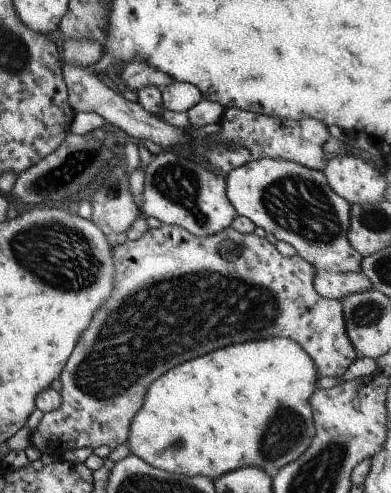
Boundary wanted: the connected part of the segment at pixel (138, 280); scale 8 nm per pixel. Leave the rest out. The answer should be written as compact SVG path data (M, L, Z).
M161 225L160 228L148 229L140 238L134 241L126 241L120 246L116 246L112 250L112 268L114 268L114 276L112 276L112 292L110 296L106 296L106 304L98 308L98 312L92 316L92 322L88 324L88 328L80 334L80 339L76 340L72 353L68 356L64 368L61 369L59 379L62 388L60 389L60 406L51 412L44 412L42 419L38 422L38 426L31 431L30 444L38 449L41 453L51 453L53 455L60 454L65 450L74 450L76 448L88 447L98 448L98 446L107 446L115 449L117 446L126 443L128 436L128 426L130 420L136 415L140 409L148 384L152 380L156 380L158 376L162 376L166 370L174 368L180 362L186 362L190 358L196 358L200 354L206 354L210 350L222 348L226 344L234 344L234 342L254 342L254 340L266 340L266 338L290 338L294 340L312 360L312 364L316 366L316 374L319 377L337 378L344 375L348 366L355 360L354 348L344 332L344 320L342 320L342 310L340 301L334 299L324 299L316 294L316 290L312 288L312 278L316 271L308 262L300 259L300 256L294 255L291 258L284 258L276 251L274 245L269 244L266 238L260 238L255 234L239 234L231 227L224 228L222 232L218 232L212 236L204 238L196 238L188 233L184 228L175 225Z

